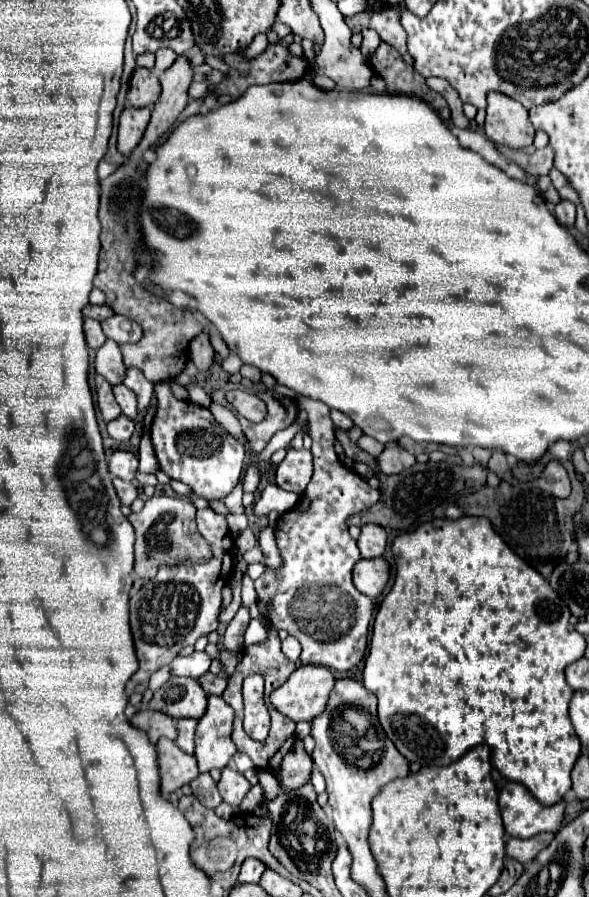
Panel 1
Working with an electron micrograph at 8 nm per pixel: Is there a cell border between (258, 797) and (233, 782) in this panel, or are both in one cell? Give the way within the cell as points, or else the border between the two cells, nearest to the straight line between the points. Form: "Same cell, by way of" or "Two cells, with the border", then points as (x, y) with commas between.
Two cells, with the border (239, 807), (242, 803), (242, 800), (246, 797), (246, 794), (248, 794), (248, 792), (250, 791), (251, 786)

